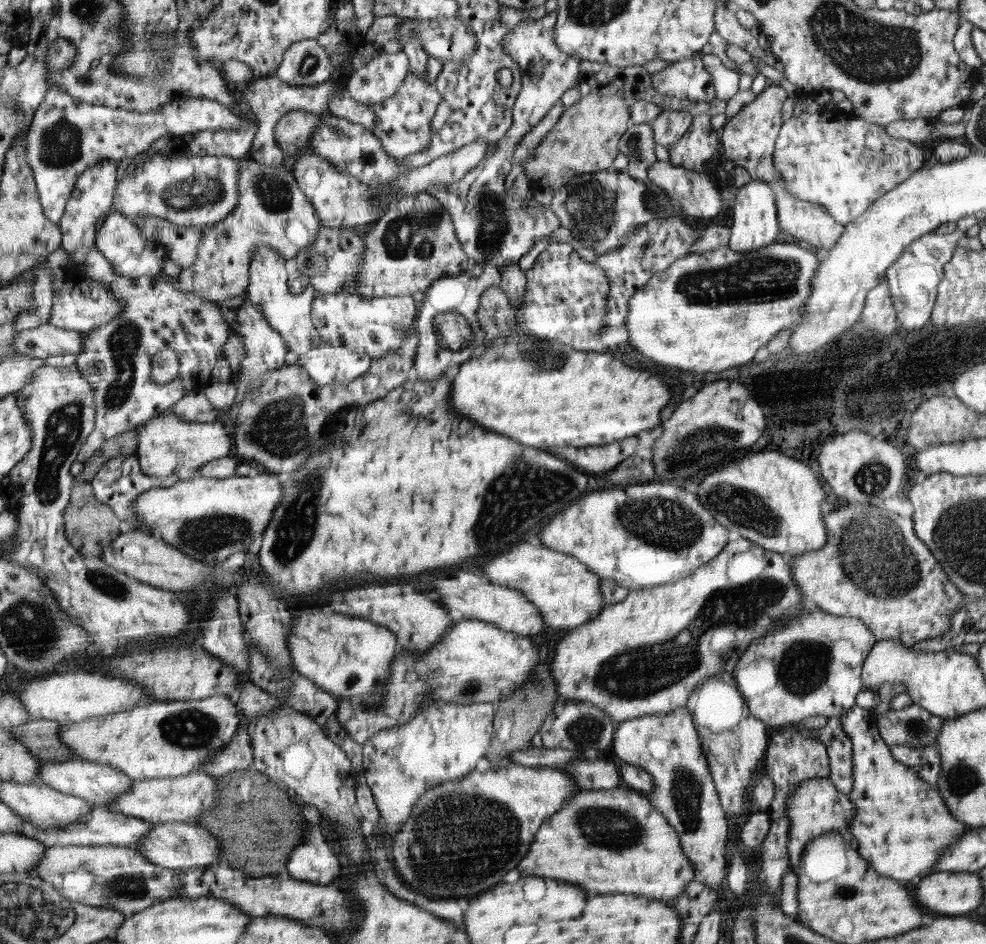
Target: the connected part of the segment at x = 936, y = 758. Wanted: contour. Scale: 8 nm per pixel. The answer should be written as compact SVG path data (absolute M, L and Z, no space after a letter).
M936 744L927 747L910 748L904 745L890 745L893 757L909 768L914 769L918 778L928 784L938 780L942 762Z

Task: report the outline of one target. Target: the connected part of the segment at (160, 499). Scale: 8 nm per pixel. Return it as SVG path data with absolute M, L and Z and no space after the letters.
M260 471L258 475L255 477L249 476L241 476L234 474L228 478L212 478L212 477L201 477L199 474L196 477L192 477L191 479L186 479L185 481L178 481L172 486L168 487L153 487L148 492L144 494L140 494L136 501L134 502L134 510L136 510L136 518L138 518L138 522L148 530L151 529L151 534L154 534L158 538L162 538L164 542L168 542L170 546L174 546L174 548L178 548L178 550L182 550L186 556L190 556L190 558L194 558L194 560L200 560L200 562L206 562L206 564L210 564L211 566L216 566L216 564L222 564L228 556L234 554L234 552L240 551L248 551L248 546L252 544L252 538L254 538L254 534L261 534L262 532L266 532L266 527L270 525L270 521L274 518L274 509L278 508L282 499L282 482L278 480L278 476L272 473L266 473Z

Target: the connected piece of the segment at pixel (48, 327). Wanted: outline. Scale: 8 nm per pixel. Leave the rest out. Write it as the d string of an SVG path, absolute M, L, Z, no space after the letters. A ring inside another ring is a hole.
M46 322L33 329L20 331L14 337L14 354L29 358L46 359L64 354L78 355L82 351L82 341L86 333L62 330Z

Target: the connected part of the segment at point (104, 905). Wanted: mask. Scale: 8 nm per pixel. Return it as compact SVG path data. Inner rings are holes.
M121 845L48 847L41 855L30 876L40 878L43 882L54 886L54 890L58 890L68 901L100 909L114 910L126 916L149 909L149 906L158 905L165 900L174 899L180 891L176 870L148 863L137 852L136 848Z

